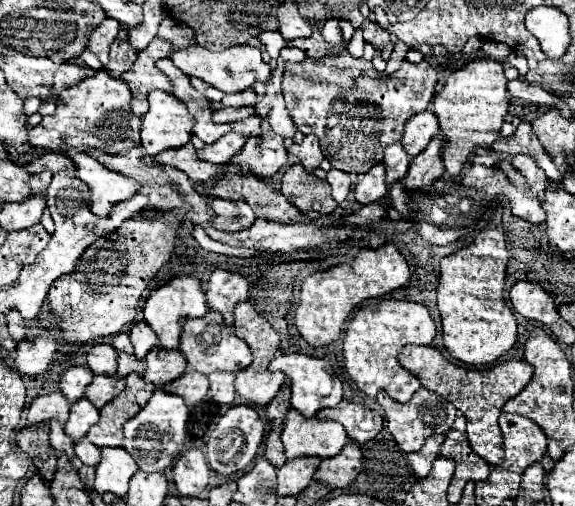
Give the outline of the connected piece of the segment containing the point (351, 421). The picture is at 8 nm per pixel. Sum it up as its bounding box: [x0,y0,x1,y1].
[317,401,383,441]

